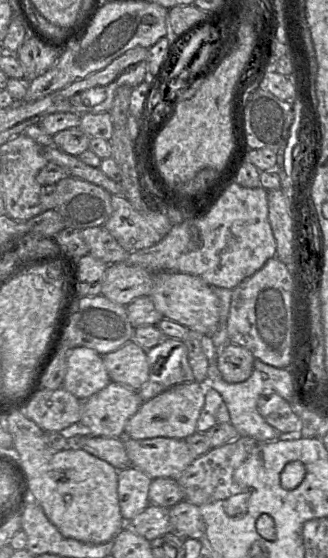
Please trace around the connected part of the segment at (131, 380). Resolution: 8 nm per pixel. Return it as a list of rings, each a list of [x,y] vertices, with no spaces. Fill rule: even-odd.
[[[132,340],[103,356],[112,382],[139,391],[149,379],[147,351]]]

